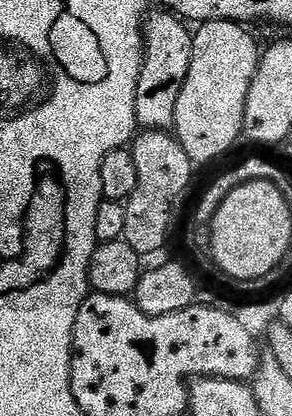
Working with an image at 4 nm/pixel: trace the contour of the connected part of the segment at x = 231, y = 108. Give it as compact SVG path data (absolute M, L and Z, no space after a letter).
M209 21L198 24L191 37L191 60L189 61L189 77L185 77L185 85L181 89L181 97L177 97L177 113L173 134L180 145L189 153L192 164L211 163L219 159L243 135L245 121L245 101L249 97L249 85L253 85L253 77L259 68L261 47L255 44L248 28L242 23L233 21Z

